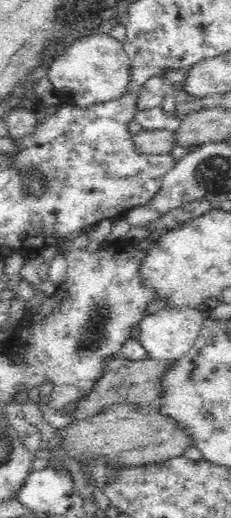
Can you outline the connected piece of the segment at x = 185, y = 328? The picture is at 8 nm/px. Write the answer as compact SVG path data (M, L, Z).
M167 307L142 319L138 325L140 333L137 339L148 350L148 357L178 360L194 347L205 319L204 311L196 307Z

